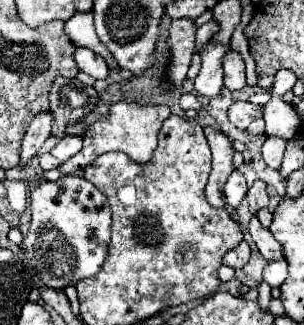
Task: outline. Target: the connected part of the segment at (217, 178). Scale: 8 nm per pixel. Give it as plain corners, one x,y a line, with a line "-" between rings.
204,125
204,135
212,149
212,173
210,173
210,179
206,185
206,197
214,207
224,207
220,191
222,191
222,185
226,183
226,177
234,171
234,167
232,167
234,147
232,147
232,141
228,139
228,135
224,135
218,127

